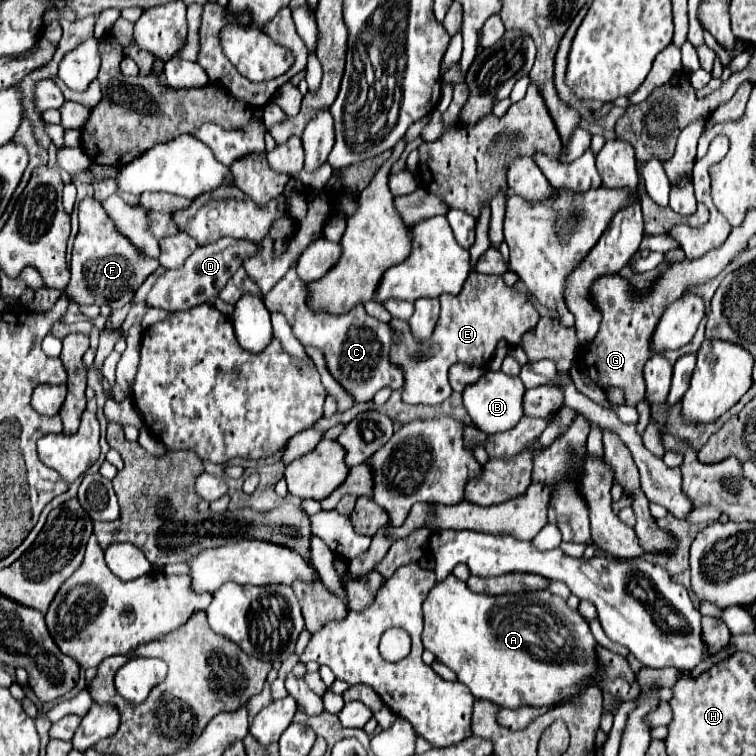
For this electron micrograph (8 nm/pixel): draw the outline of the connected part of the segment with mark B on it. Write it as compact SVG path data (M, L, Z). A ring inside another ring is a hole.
M485 372L485 376L477 384L465 388L463 404L469 412L475 428L479 428L483 434L491 436L491 434L511 430L522 418L525 390L526 388L519 376L507 376L503 372Z

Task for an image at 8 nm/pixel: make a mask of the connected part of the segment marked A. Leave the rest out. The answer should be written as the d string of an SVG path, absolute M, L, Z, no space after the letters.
M451 574L429 592L423 614L425 628L421 640L425 650L433 652L439 662L449 666L477 700L489 700L505 708L555 708L573 702L589 686L601 682L597 642L589 630L589 622L577 610L569 610L567 602L549 590L485 596L471 592L465 582Z

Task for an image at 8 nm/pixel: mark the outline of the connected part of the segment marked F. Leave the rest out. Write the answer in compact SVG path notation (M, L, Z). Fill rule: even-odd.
M85 198L79 204L79 234L75 238L73 250L77 250L77 266L73 266L71 282L67 284L65 290L39 288L39 272L35 268L25 268L25 272L21 272L21 278L35 294L35 298L27 306L31 314L47 312L61 294L65 294L71 302L77 304L97 304L97 306L111 304L113 300L129 292L135 292L143 284L143 280L159 268L157 260L143 258L139 250L129 242L129 238L115 228L113 220L107 216L101 202L95 198Z

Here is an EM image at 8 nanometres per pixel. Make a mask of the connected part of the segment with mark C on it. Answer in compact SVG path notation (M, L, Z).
M297 260L293 262L293 268L289 268L289 272L265 296L265 306L285 314L287 322L293 328L293 334L303 346L313 344L325 352L329 372L355 398L355 402L369 402L375 392L385 386L389 386L391 390L399 390L403 386L403 372L389 362L389 346L393 336L389 324L371 318L365 312L363 304L357 304L347 314L329 314L325 310L313 310L309 306L307 284L301 282L295 272L295 266Z

